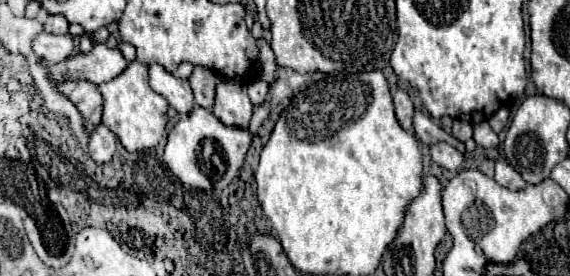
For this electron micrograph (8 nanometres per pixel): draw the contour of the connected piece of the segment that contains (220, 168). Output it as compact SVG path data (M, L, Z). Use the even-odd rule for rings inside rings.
M194 107L192 113L180 119L168 133L163 161L184 185L196 189L226 187L238 175L252 141L254 135L248 129L230 129L228 125L222 125L210 109Z

